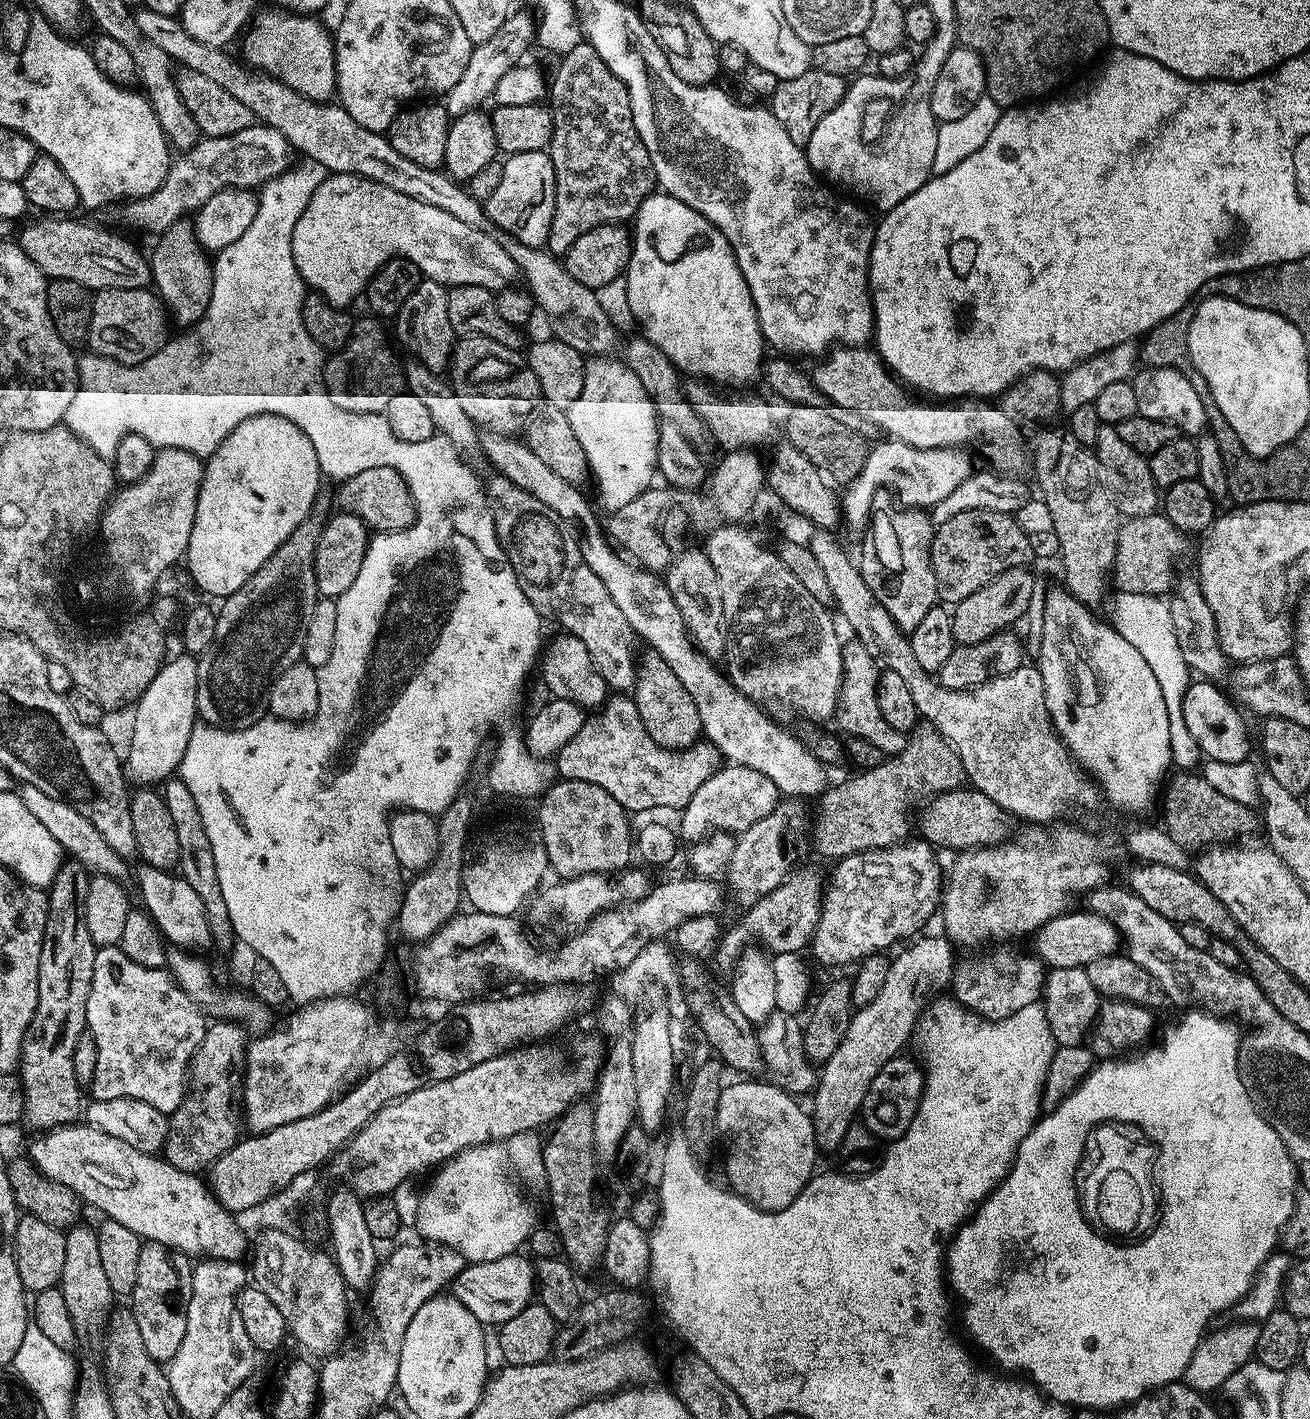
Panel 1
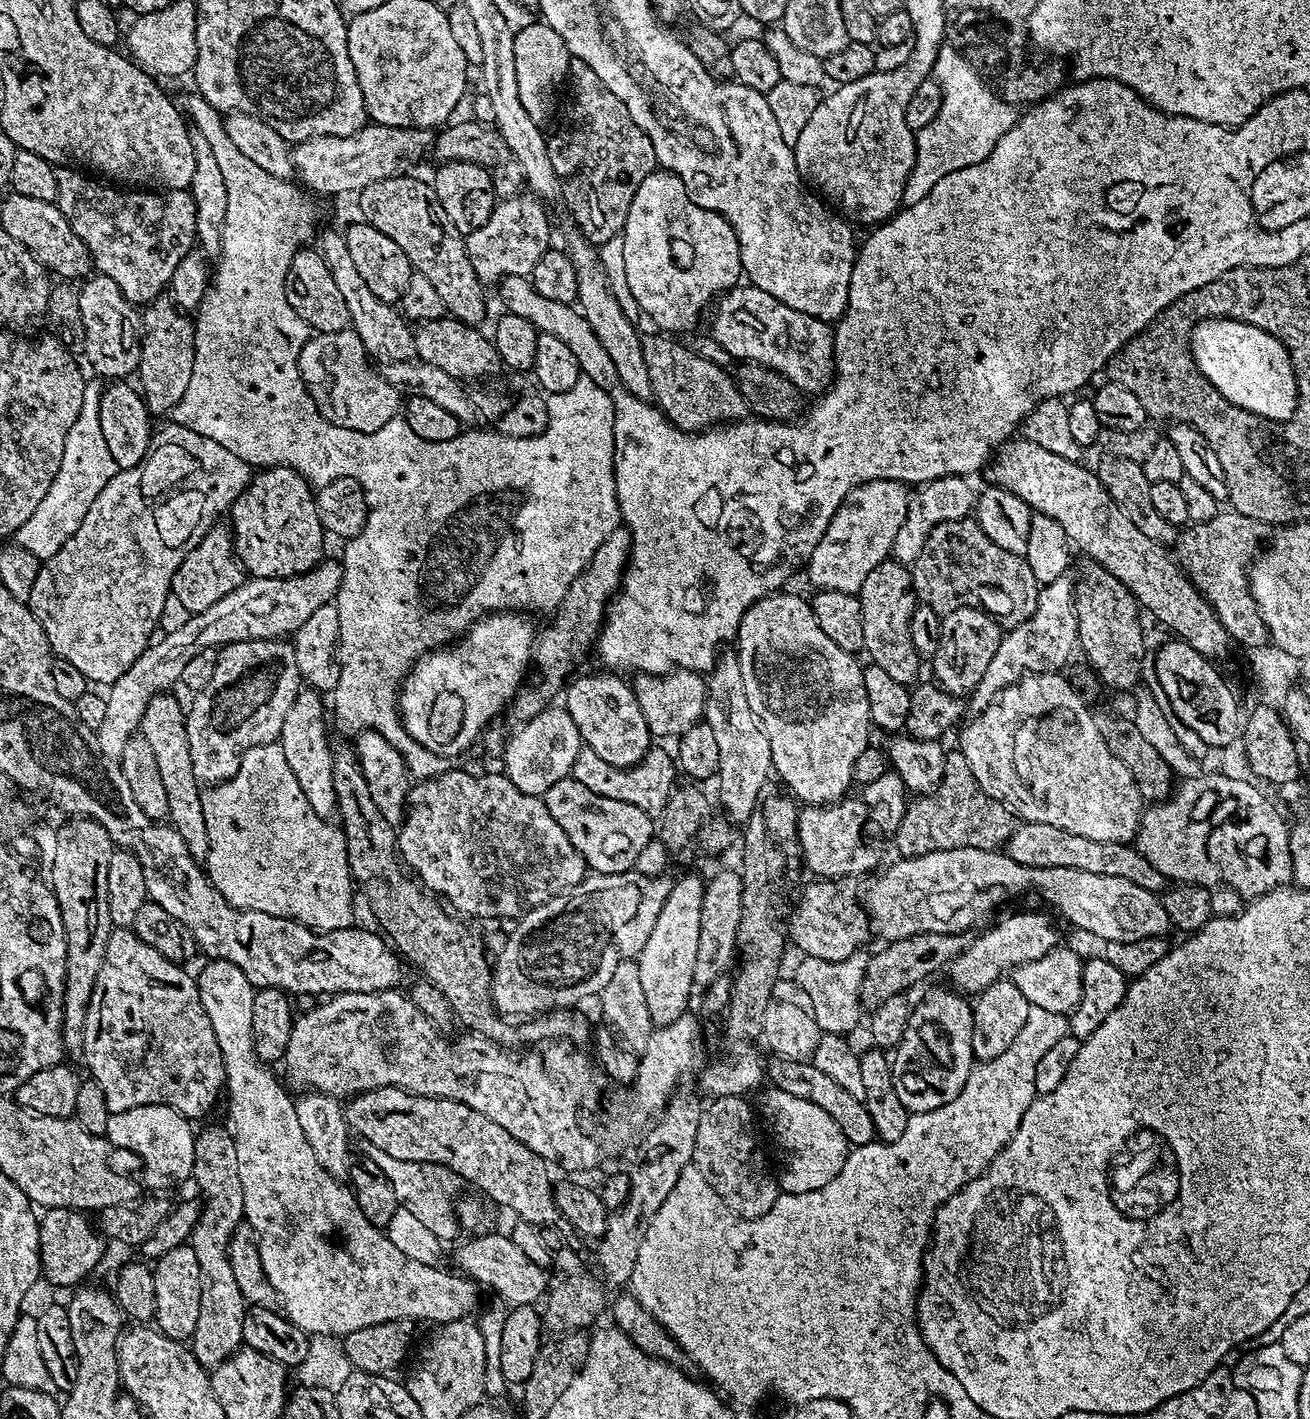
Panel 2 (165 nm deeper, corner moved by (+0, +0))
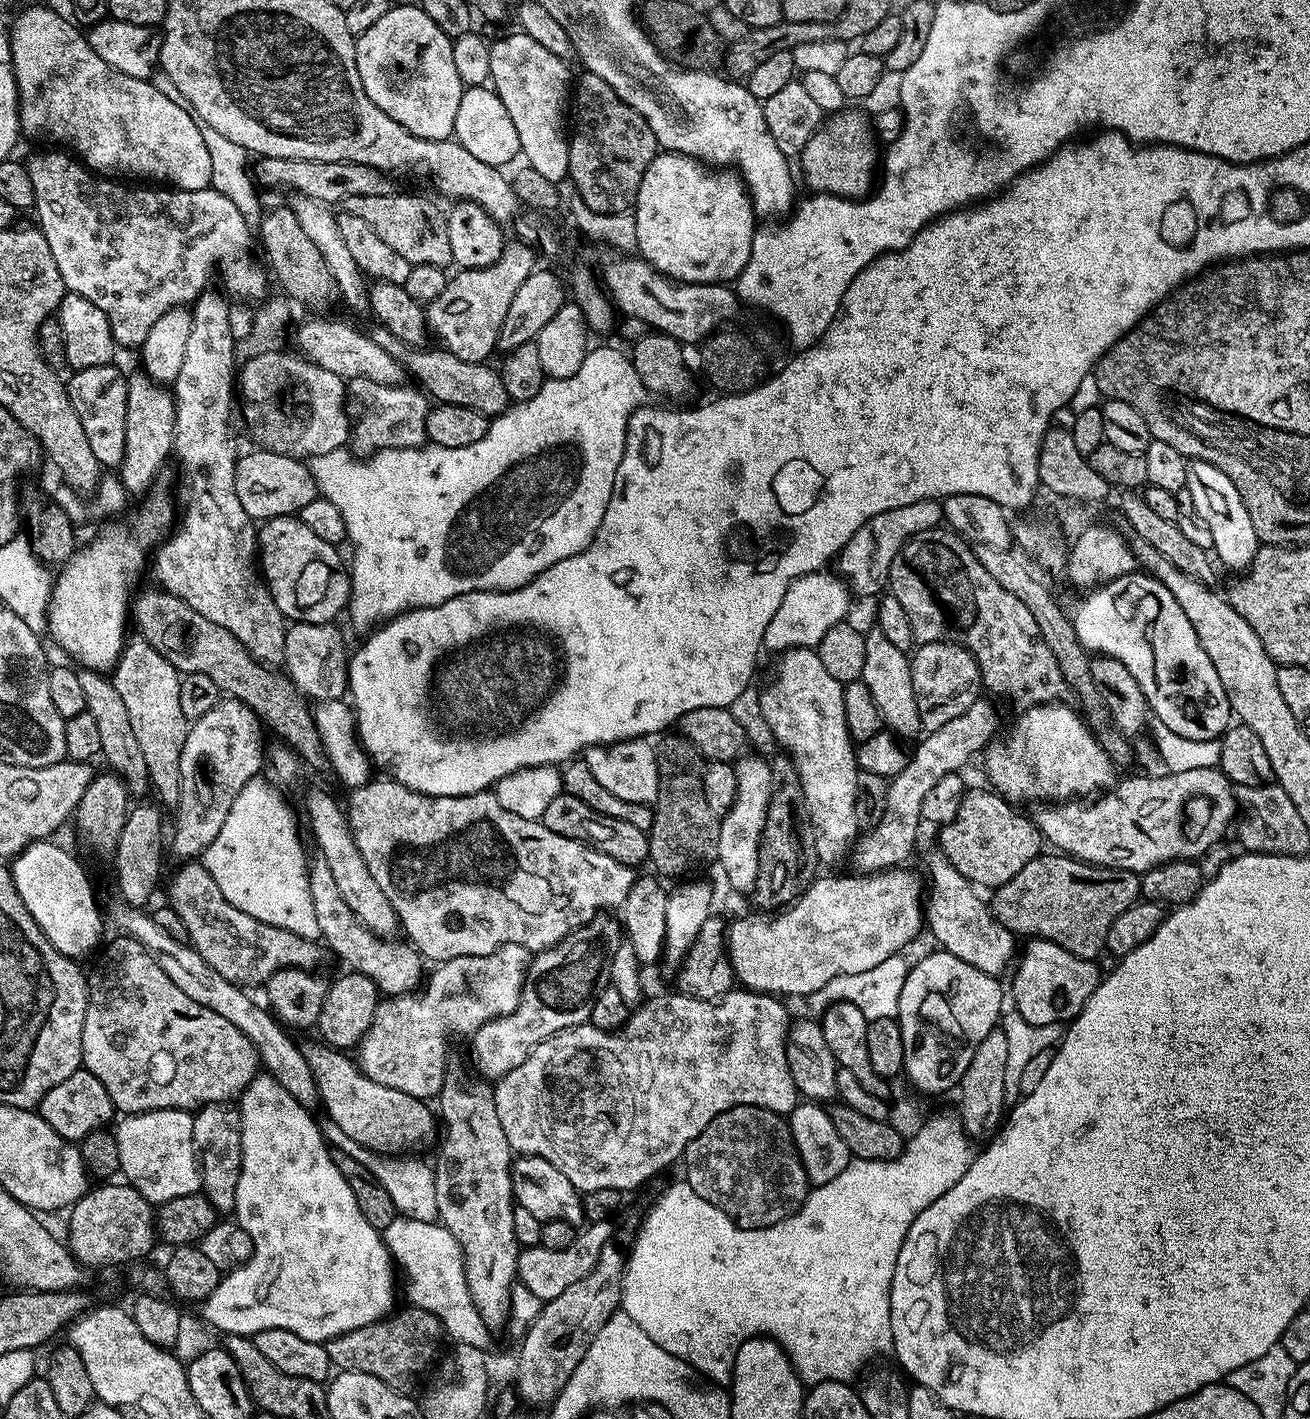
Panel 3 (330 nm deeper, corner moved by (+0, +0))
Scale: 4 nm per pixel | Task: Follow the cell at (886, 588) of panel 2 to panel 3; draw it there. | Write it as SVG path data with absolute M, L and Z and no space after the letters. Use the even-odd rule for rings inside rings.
M879 630L869 631L865 635L866 660L862 669L862 679L866 686L870 686L870 694L874 697L874 704L887 731L897 737L912 736L921 731L918 702L914 694L912 681L912 661L909 653L898 650L898 646L886 640L886 634Z

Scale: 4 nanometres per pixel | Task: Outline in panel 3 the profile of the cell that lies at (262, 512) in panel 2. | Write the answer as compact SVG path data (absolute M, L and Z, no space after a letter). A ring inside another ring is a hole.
M287 515L280 517L270 517L263 521L258 528L258 567L268 585L268 592L274 598L274 602L278 606L280 613L289 621L299 622L302 624L325 624L335 621L339 612L343 613L348 606L348 596L352 592L352 582L350 579L349 569L340 561L337 545L326 542L326 538L318 538L318 534L314 534L314 530L310 530L310 526L306 526L306 522L300 520L299 515Z

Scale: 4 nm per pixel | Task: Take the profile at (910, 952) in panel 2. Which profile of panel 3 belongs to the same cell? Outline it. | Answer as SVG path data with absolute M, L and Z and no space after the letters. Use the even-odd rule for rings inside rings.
M1042 852L1031 859L1014 878L991 893L990 907L994 918L1017 938L1049 940L1062 946L1062 950L1070 950L1070 954L1078 958L1096 960L1105 951L1106 934L1110 934L1114 918L1141 899L1141 877L1125 868L1104 868L1061 852L1049 853Z

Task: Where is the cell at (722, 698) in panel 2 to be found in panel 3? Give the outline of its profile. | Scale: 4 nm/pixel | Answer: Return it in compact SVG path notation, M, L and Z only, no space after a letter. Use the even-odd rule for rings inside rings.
M742 756L735 763L738 793L734 805L721 817L719 826L717 865L721 867L728 884L736 892L751 893L758 878L760 865L760 840L764 833L766 814L769 810L770 794L773 793L771 763L758 756Z

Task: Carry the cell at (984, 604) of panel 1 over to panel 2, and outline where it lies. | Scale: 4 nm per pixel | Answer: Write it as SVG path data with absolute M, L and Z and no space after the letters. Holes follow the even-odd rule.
M959 608L943 613L938 648L930 657L935 683L955 696L971 694L978 682L982 682L982 674L986 674L986 666L990 666L994 650L998 650L1001 635L1002 628L996 617L982 608Z

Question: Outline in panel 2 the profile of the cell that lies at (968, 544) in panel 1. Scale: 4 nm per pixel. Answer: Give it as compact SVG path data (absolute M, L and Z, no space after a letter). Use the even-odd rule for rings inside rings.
M975 518L934 526L910 571L912 591L919 603L941 614L959 608L982 608L995 616L1005 629L1030 618L1041 589L1027 559L990 542Z

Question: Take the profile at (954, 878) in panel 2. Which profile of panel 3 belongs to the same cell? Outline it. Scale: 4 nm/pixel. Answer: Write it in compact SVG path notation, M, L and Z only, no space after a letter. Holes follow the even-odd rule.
M902 866L864 877L851 875L821 875L783 910L731 921L727 957L735 979L750 992L807 998L838 975L865 972L901 953L924 926L921 877Z

